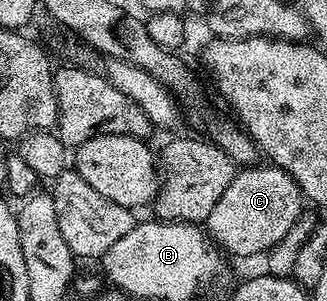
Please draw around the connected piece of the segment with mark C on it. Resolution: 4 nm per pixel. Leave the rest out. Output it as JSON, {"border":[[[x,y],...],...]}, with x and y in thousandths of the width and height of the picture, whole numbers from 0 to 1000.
{"border":[[[829,542],[801,548],[737,558],[722,591],[703,608],[703,621],[679,635],[679,661],[667,661],[654,701],[642,701],[630,771],[688,844],[725,841],[734,854],[771,854],[780,841],[817,844],[820,831],[838,824],[853,801],[875,794],[875,774],[887,767],[887,754],[899,754],[905,731],[933,704],[936,658],[917,638],[911,608],[899,608],[893,585],[872,561],[847,561]]]}

